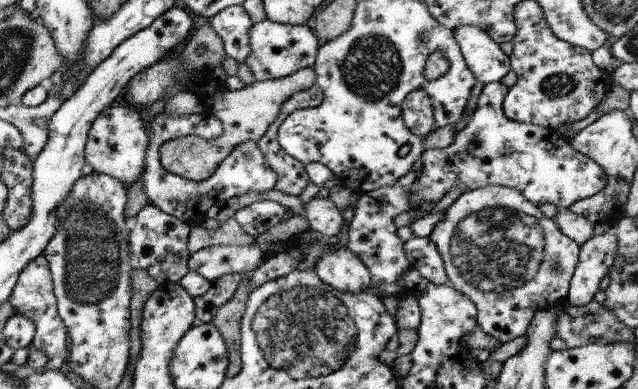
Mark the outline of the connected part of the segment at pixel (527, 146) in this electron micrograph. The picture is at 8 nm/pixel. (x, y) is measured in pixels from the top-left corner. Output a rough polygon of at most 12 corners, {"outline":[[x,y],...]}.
{"outline":[[487,83],[467,125],[426,150],[411,206],[455,186],[567,209],[605,171],[557,128],[509,120]]}

